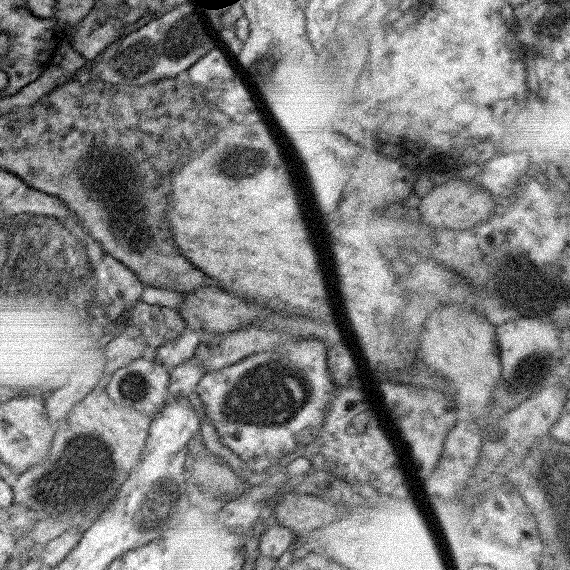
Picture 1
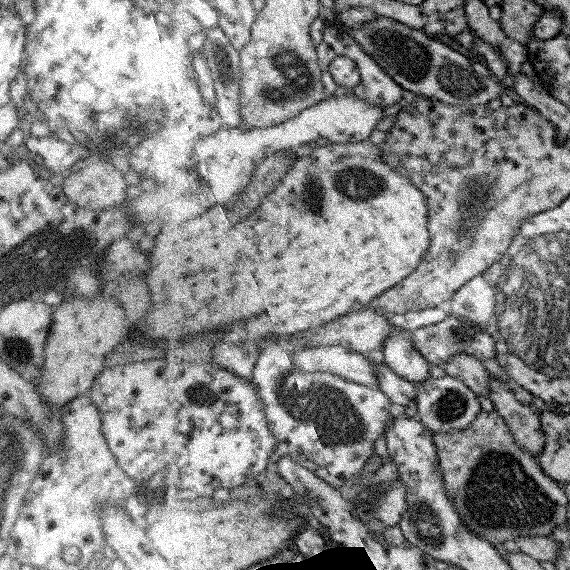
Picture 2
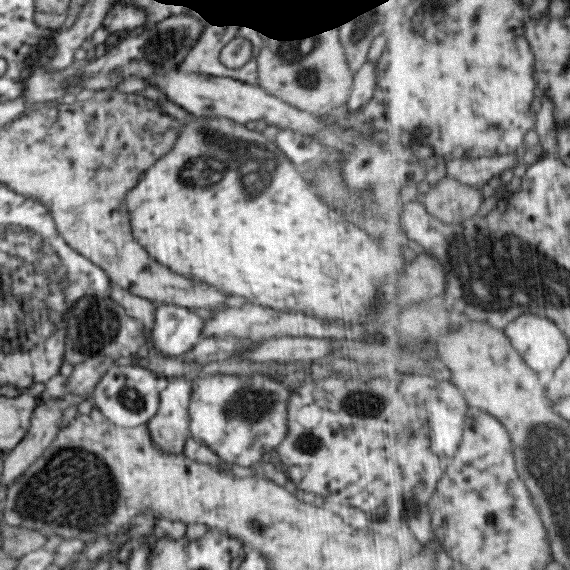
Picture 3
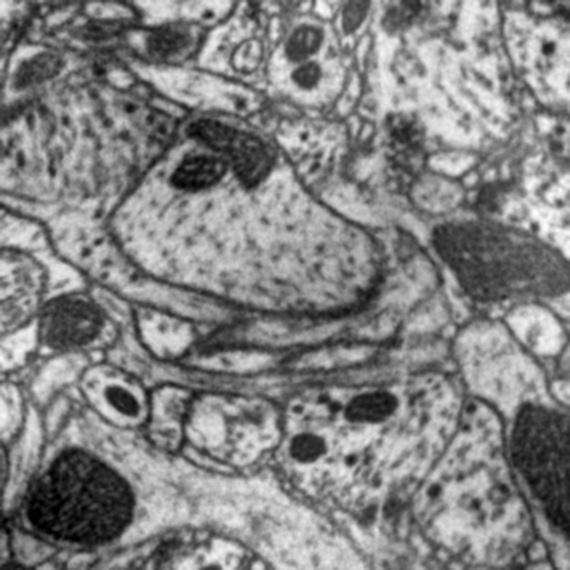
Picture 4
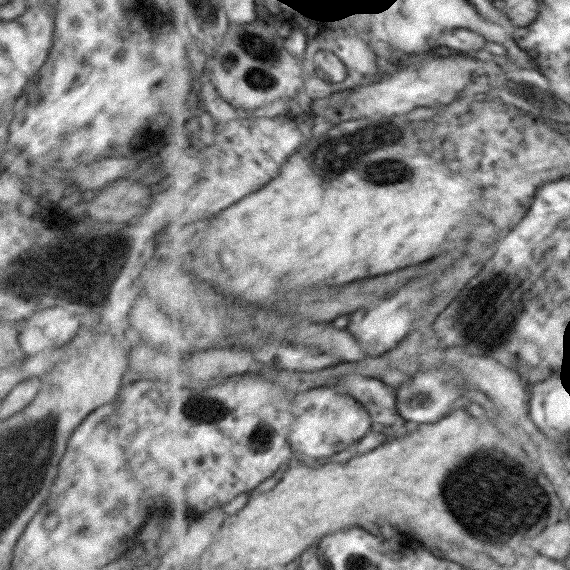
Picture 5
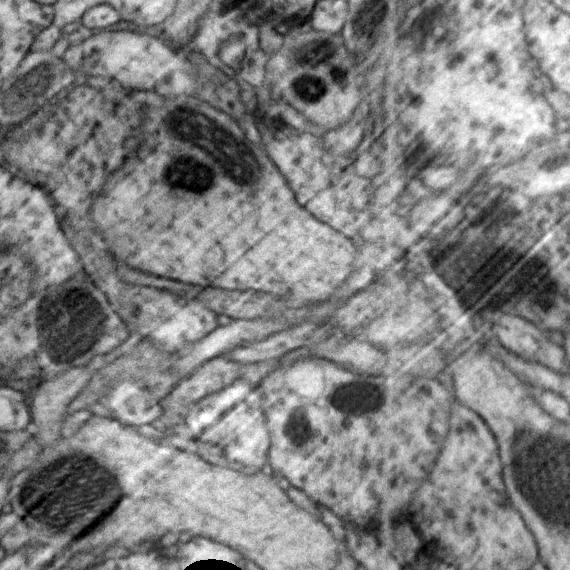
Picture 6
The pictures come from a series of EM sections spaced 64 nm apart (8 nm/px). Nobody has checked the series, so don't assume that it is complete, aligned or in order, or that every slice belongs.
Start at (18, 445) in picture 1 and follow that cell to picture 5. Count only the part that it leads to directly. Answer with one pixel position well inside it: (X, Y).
(557, 407)

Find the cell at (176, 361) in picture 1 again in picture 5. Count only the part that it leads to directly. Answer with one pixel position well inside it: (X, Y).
(386, 323)

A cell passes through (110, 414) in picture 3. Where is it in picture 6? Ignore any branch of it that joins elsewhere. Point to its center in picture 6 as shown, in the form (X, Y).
(134, 405)

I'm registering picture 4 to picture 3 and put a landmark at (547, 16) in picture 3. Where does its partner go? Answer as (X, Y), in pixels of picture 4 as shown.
(526, 16)

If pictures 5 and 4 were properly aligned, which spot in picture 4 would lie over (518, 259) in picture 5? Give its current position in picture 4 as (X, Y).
(50, 283)

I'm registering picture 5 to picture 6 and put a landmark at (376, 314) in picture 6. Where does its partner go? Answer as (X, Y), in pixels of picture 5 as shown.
(187, 317)

